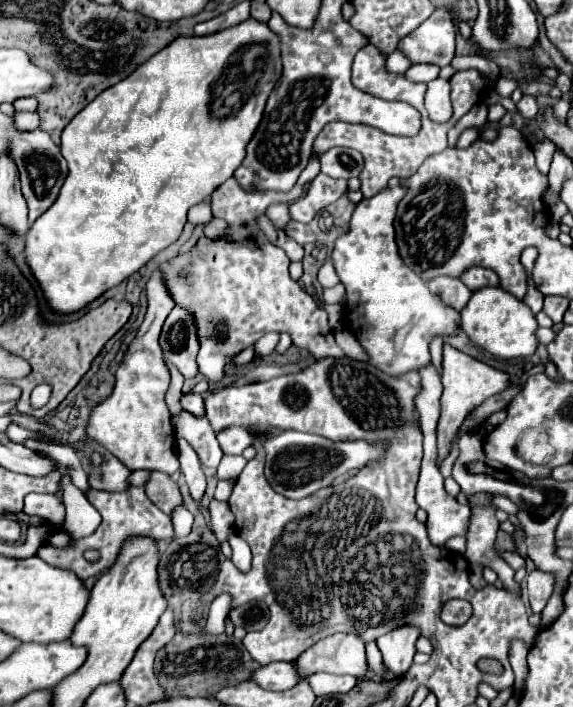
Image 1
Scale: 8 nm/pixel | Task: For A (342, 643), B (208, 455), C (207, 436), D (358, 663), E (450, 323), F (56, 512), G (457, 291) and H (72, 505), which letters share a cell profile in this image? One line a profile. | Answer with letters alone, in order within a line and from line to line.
A D
B C
E
F
G
H

